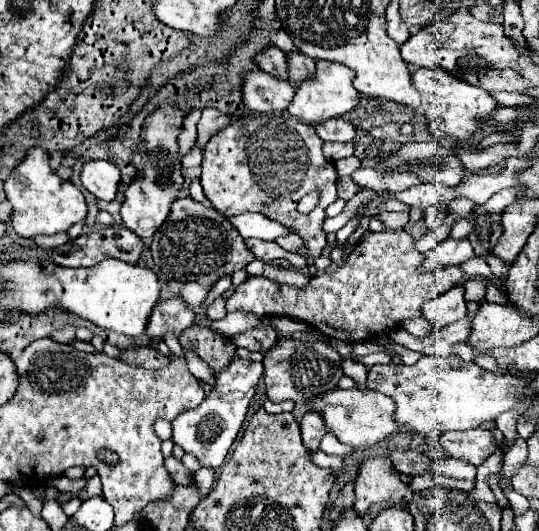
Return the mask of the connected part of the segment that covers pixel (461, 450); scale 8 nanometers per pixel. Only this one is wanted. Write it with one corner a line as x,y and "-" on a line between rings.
467,429
467,431
449,431
441,435
441,447
447,457
459,459
473,467
479,467
495,453
495,441
491,429

